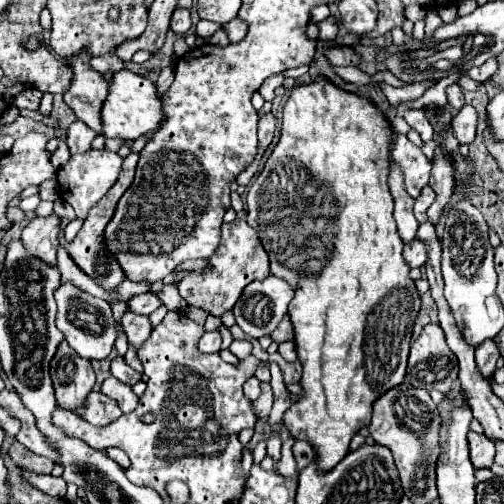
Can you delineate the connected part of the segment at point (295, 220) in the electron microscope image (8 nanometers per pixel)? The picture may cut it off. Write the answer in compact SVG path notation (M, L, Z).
M318 78L312 84L300 84L292 90L286 106L284 106L284 116L282 116L282 134L280 142L272 150L262 174L256 178L256 182L250 186L248 196L246 196L246 206L248 206L248 224L258 232L264 250L270 256L270 268L272 274L286 280L296 296L290 302L290 320L294 326L294 346L298 360L302 364L302 394L300 398L284 412L284 426L292 434L294 440L306 440L308 444L314 446L316 458L314 462L318 464L320 472L330 472L348 452L350 452L350 440L352 436L370 424L372 416L372 404L390 388L396 388L404 382L406 374L406 360L408 360L408 348L412 340L412 324L418 316L420 310L420 296L414 288L414 280L410 280L406 268L406 262L402 260L402 240L396 232L396 224L392 218L392 196L388 192L388 172L390 172L390 162L388 162L388 140L390 140L390 124L384 118L382 110L370 104L366 98L358 94L350 94L328 82L326 78Z

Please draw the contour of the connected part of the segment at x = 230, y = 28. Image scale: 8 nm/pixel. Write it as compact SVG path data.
M236 18L236 20L232 20L230 24L226 24L224 30L226 30L230 42L240 42L240 40L246 36L246 32L248 32L248 24L246 24L244 20L238 20L238 18Z

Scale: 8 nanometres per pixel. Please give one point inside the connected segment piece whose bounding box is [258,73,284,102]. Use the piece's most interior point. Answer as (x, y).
(271, 83)

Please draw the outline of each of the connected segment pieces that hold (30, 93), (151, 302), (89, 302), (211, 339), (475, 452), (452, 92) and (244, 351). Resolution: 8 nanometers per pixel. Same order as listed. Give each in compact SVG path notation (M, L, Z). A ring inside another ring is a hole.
M30 88L30 90L22 90L22 92L14 98L14 106L18 106L20 110L22 110L22 108L38 110L40 100L42 100L42 92L38 92L36 88Z
M148 292L148 294L142 294L142 296L134 296L134 300L130 300L126 306L128 306L130 312L148 316L148 314L152 314L160 304L162 304L162 302L158 300L158 296L154 296L152 292Z
M62 284L58 288L56 304L58 304L58 316L56 316L56 326L64 334L64 340L70 344L74 352L78 352L80 358L86 360L104 360L110 356L114 342L118 338L116 332L116 322L112 318L112 308L108 302L98 300L86 292L78 292L72 288L72 284Z
M218 330L214 332L204 332L204 336L200 338L198 342L198 350L200 352L220 352L220 346L222 346L222 336Z
M468 432L468 444L474 468L490 468L494 462L494 442L488 440L484 434Z
M452 84L452 86L446 88L446 92L448 92L448 106L450 106L452 110L458 112L458 110L464 106L464 94L462 94L462 88L460 88L458 84Z
M234 340L232 344L230 344L230 352L234 354L234 356L238 356L238 358L248 358L250 356L250 352L252 352L252 346L248 344L248 342L242 342L242 340Z

